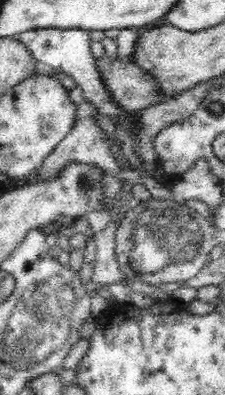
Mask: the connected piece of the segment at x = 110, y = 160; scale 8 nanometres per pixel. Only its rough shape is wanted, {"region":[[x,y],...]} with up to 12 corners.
{"region":[[93,117],[70,133],[35,171],[48,180],[70,163],[91,163],[123,184],[144,184],[152,198],[171,201],[153,177],[122,169]]}

